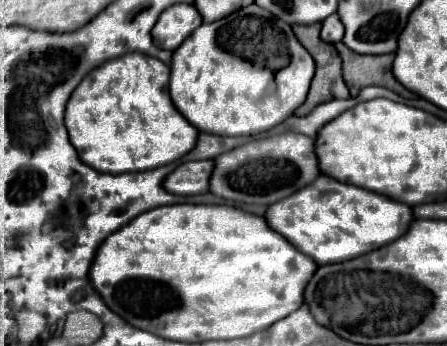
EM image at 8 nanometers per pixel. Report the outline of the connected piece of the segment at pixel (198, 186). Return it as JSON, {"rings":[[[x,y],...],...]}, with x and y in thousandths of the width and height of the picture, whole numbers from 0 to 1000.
{"rings":[[[474,462],[412,468],[367,520],[367,543],[380,561],[403,561],[403,566],[456,561],[465,555],[470,503],[474,503]]]}

